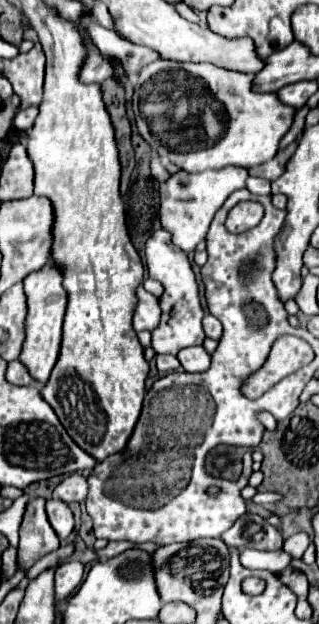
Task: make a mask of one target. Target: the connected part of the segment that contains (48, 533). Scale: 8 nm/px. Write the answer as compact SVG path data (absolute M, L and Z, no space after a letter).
M31 498L27 502L23 522L19 528L19 554L17 564L25 570L35 564L41 556L47 552L53 552L59 548L59 538L55 530L51 528L47 514L45 514L45 500L43 498Z

